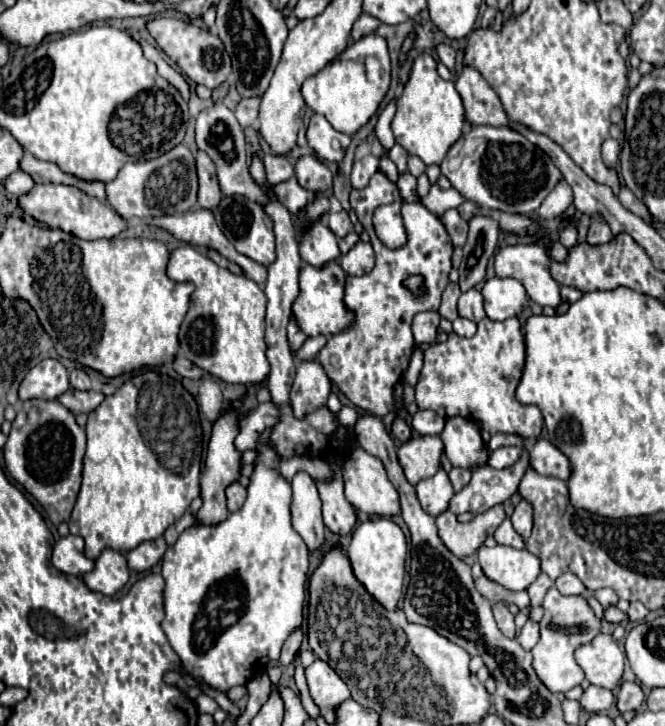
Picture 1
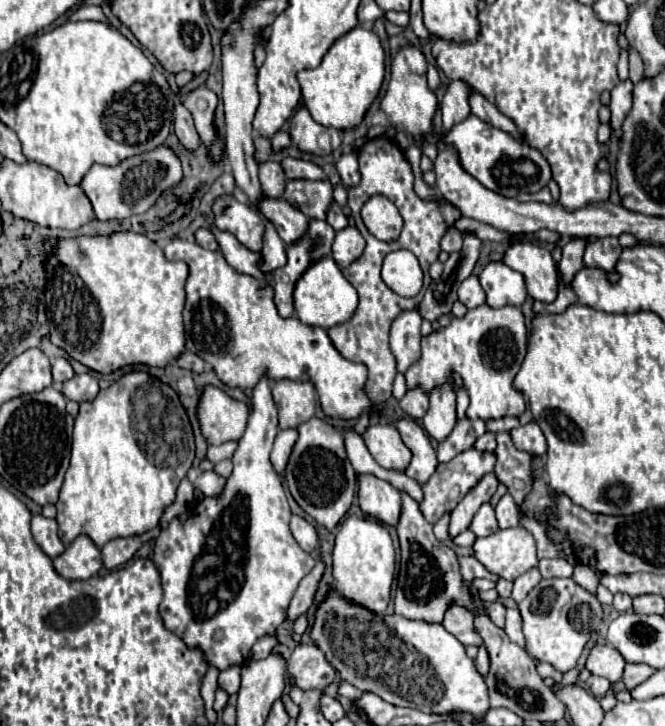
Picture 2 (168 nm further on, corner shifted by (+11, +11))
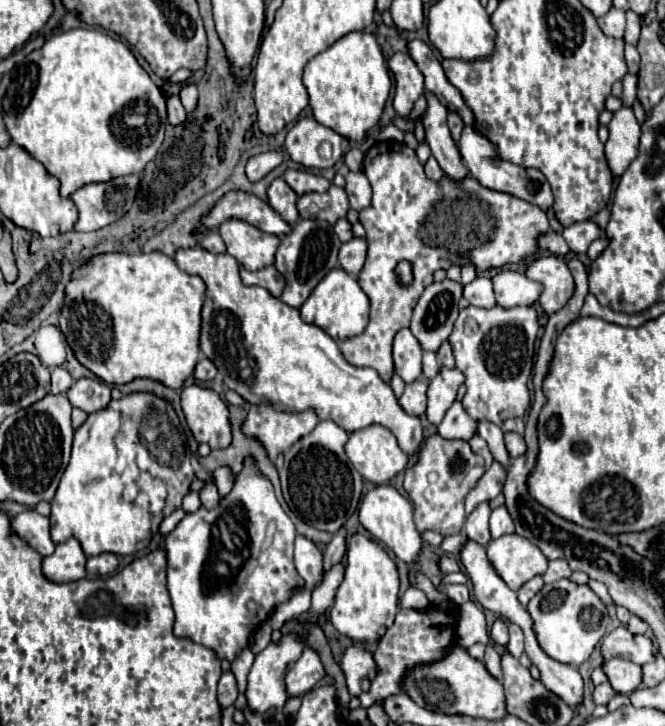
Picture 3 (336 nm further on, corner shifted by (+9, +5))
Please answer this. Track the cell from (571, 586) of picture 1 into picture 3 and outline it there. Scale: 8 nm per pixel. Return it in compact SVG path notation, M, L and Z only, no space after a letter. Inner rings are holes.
M551 560L547 572L543 574L545 582L557 582L561 578L569 578L571 576L571 568L565 560Z

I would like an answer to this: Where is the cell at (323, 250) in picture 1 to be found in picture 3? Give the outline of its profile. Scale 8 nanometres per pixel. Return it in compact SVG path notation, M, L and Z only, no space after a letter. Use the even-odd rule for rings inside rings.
M229 192L225 194L215 208L201 220L201 232L209 230L213 226L219 226L227 218L239 218L245 220L253 226L257 226L263 232L275 234L275 236L285 236L291 230L291 224L287 224L271 206L263 200L259 200L253 194L247 192Z

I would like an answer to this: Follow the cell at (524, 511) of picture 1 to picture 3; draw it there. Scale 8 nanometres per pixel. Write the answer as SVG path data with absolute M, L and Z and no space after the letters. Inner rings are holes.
M499 506L493 510L491 520L489 520L489 530L491 530L491 538L499 538L503 534L515 532L515 524L507 512L507 506Z

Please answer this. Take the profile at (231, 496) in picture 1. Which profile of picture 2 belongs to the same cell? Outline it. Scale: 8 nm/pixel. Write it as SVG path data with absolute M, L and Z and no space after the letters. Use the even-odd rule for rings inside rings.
M209 470L209 472L201 472L193 484L203 496L217 496L217 494L221 494L221 488L225 486L225 478L221 478L213 470Z

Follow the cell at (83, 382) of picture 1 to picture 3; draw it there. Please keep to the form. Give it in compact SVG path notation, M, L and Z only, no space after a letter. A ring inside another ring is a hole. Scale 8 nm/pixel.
M61 366L51 368L51 392L53 394L67 392L71 388L71 384L73 384L73 378L65 368L61 368Z

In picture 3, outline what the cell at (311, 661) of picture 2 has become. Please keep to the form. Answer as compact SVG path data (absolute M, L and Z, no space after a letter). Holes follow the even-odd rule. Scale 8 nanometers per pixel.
M305 648L301 658L289 668L285 686L289 696L303 696L309 690L313 690L323 678L325 678L325 670L317 652L311 648Z

